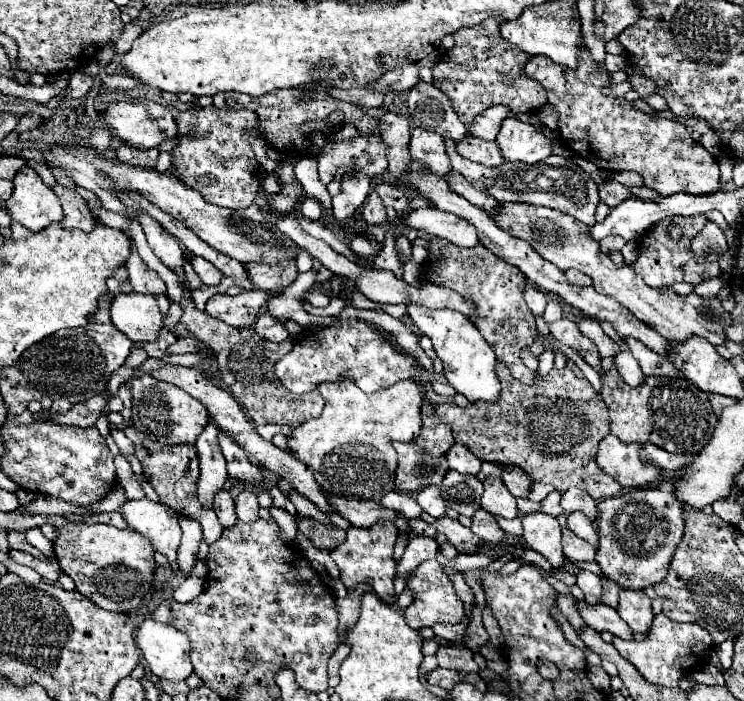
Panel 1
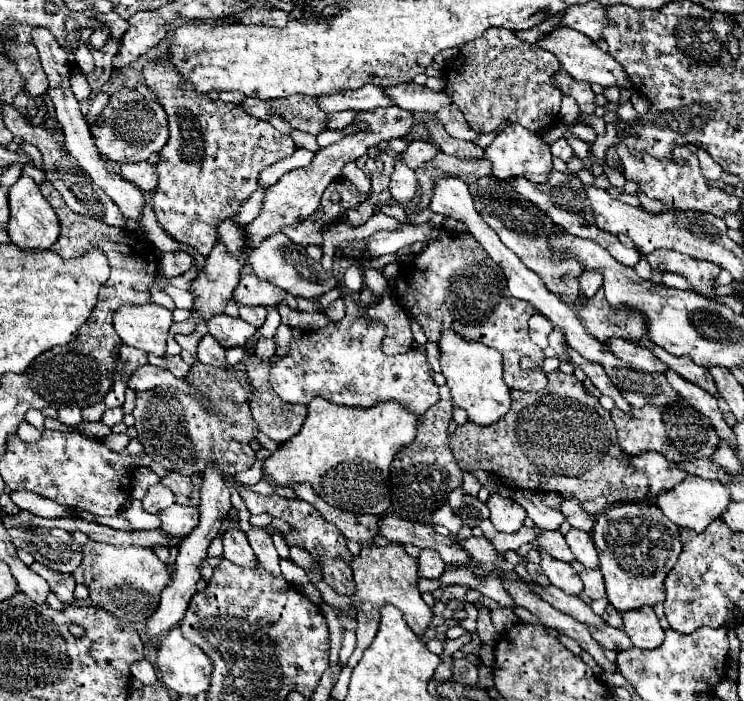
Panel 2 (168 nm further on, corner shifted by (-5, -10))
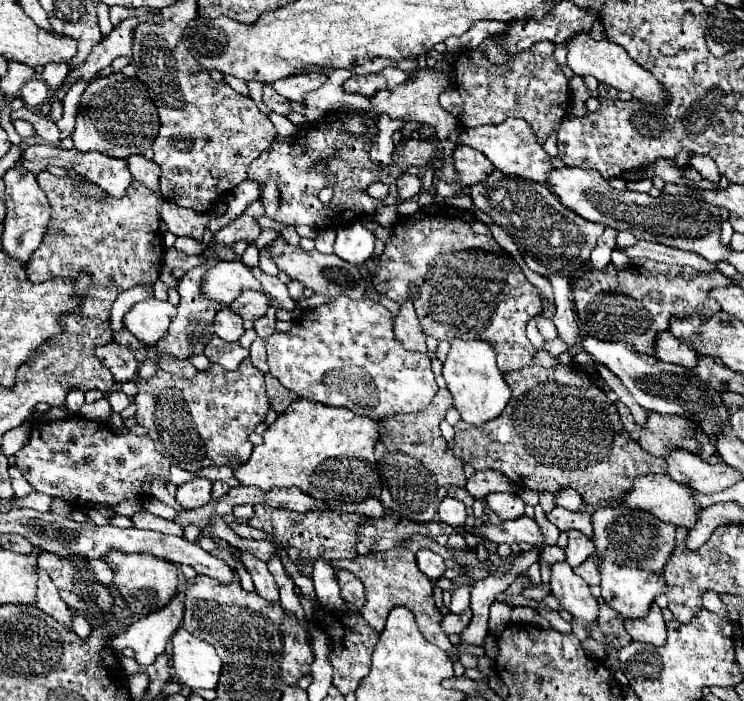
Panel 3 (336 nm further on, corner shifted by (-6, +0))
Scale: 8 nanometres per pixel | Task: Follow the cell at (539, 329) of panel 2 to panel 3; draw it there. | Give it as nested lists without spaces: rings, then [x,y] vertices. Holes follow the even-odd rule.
[[[538,315],[538,317],[536,317],[536,327],[538,327],[538,331],[542,333],[542,337],[544,337],[546,341],[556,337],[556,325],[552,323],[552,319],[548,319],[548,317],[544,317],[544,315]]]

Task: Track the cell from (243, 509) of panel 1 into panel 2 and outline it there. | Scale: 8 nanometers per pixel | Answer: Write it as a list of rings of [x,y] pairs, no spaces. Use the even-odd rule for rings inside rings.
[[[251,527],[251,531],[247,533],[247,539],[249,539],[249,545],[253,547],[261,567],[265,571],[269,571],[271,575],[281,575],[281,569],[279,569],[281,559],[279,559],[277,551],[275,551],[271,535],[263,527]]]

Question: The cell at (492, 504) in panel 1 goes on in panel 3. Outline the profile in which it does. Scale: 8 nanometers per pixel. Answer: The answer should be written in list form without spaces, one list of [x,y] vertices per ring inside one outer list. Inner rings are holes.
[[[490,493],[486,497],[486,503],[504,521],[518,519],[524,515],[524,501],[514,493]]]

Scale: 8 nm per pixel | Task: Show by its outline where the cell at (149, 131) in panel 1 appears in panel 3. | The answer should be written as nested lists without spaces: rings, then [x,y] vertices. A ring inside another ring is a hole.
[[[112,73],[90,81],[90,89],[82,95],[72,139],[78,151],[100,151],[108,157],[126,159],[150,149],[158,129],[160,117],[144,83],[136,77],[126,77],[124,73]]]

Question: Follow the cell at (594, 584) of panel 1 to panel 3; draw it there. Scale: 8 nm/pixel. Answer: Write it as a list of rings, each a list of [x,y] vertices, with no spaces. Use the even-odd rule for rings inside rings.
[[[592,555],[588,561],[574,567],[574,573],[580,575],[588,585],[600,585],[600,569],[598,569],[598,565],[600,565],[598,557]]]

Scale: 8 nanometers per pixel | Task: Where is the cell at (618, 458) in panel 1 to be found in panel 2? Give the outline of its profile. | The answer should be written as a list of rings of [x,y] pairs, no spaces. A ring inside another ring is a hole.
[[[647,451],[641,455],[629,457],[629,459],[631,459],[633,469],[647,473],[649,483],[651,483],[649,495],[653,495],[653,497],[673,489],[677,483],[681,483],[681,479],[689,477],[689,473],[681,471],[673,461],[667,461],[665,455],[661,455],[661,453]]]

